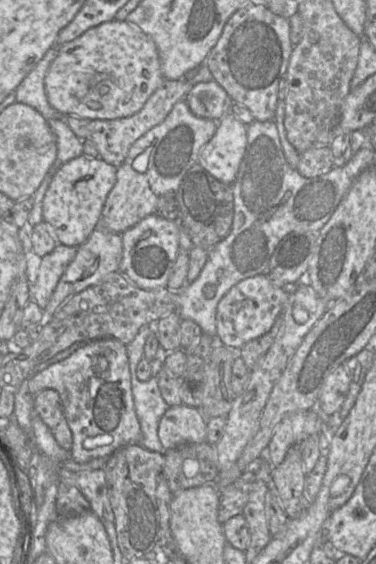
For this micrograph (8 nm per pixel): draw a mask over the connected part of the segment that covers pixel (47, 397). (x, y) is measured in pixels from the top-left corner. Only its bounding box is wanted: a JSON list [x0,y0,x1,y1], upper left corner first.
[34,389,73,451]

